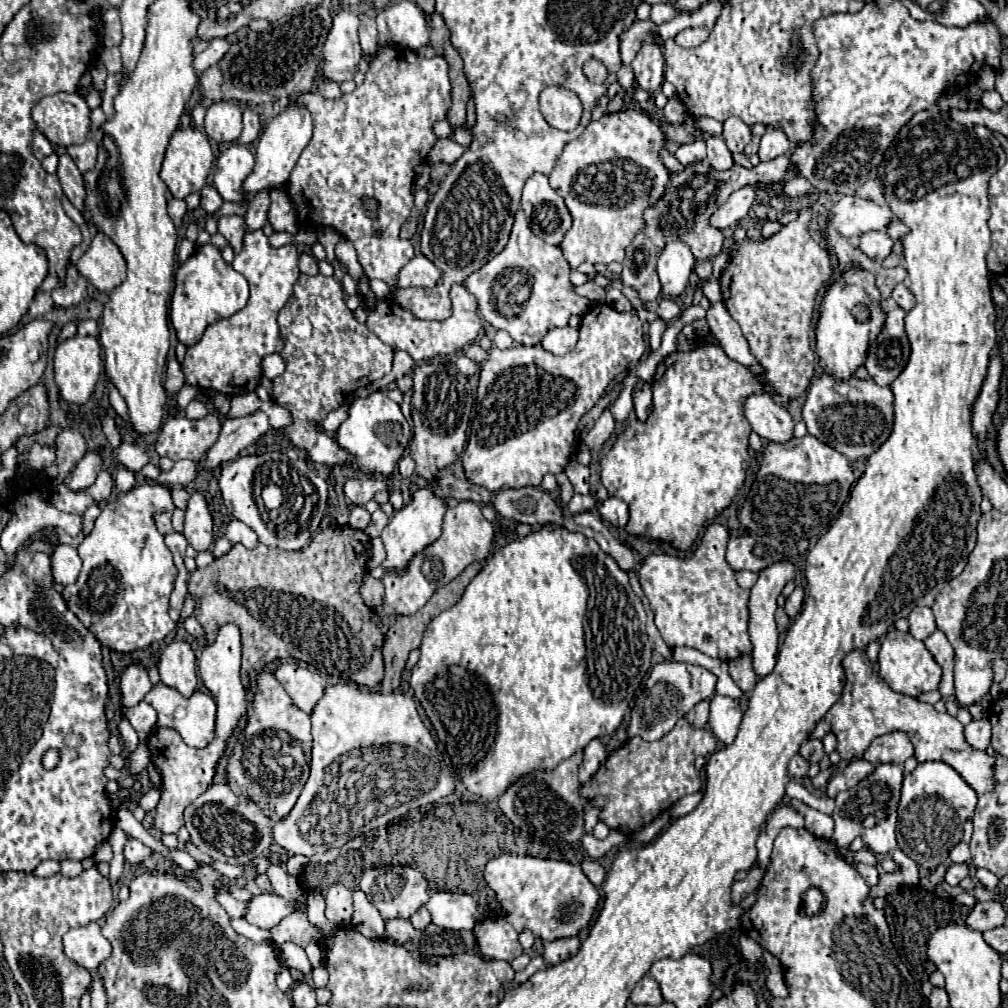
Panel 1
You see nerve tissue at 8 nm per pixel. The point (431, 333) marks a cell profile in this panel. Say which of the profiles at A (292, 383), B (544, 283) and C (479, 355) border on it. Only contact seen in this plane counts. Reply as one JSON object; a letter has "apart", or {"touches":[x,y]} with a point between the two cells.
{"A":{"touches":[379,338]},"B":{"touches":[476,300]},"C":{"touches":[469,344]}}

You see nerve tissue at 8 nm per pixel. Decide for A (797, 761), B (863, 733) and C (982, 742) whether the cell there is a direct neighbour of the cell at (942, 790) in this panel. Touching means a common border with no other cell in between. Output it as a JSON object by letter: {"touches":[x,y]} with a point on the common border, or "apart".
{"A":"apart","B":{"touches":[955,770]},"C":"apart"}

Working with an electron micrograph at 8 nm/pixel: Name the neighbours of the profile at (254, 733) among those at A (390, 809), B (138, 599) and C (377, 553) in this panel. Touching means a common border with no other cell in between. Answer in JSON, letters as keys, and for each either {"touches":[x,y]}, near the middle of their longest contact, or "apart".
{"A":{"touches":[308,771]},"B":"apart","C":"apart"}

